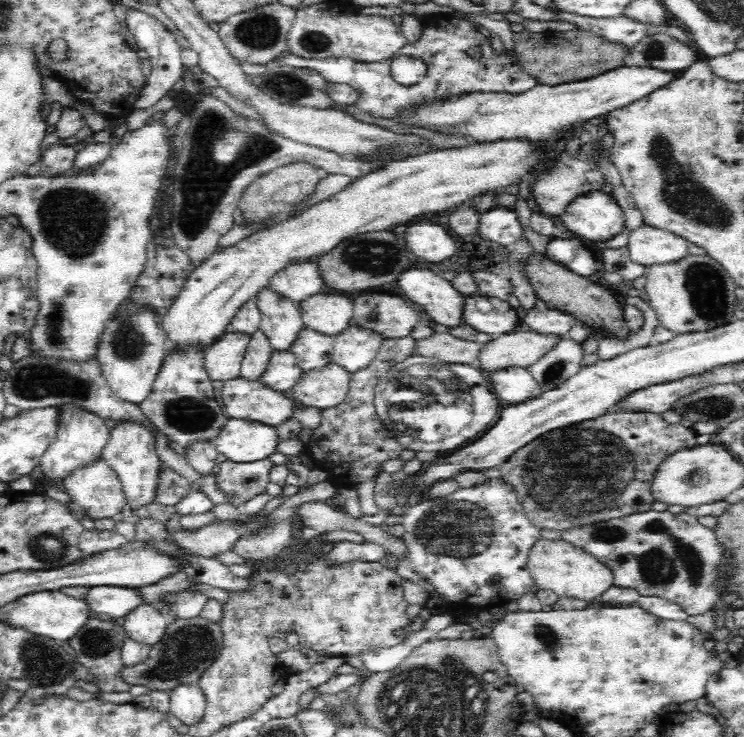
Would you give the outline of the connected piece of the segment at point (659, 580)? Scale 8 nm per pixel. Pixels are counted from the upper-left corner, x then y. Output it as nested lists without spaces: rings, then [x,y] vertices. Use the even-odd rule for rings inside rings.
[[[650,509],[627,517],[567,530],[561,534],[561,538],[600,559],[600,562],[613,570],[614,585],[633,588],[638,591],[640,597],[660,597],[672,601],[680,605],[687,615],[706,612],[720,600],[716,584],[719,570],[724,564],[725,548],[715,529],[700,524],[693,514],[672,514],[668,509],[662,512]]]

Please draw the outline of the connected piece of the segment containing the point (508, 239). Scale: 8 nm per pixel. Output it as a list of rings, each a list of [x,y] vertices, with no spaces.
[[[505,207],[490,210],[480,218],[478,231],[480,237],[486,241],[496,242],[514,250],[518,242],[525,239],[522,224],[518,221],[515,210]]]

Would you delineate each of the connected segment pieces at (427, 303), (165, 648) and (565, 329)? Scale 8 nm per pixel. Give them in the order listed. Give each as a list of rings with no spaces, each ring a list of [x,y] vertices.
[[[408,268],[398,280],[398,293],[415,307],[426,312],[438,323],[452,328],[460,325],[464,306],[461,295],[449,278],[440,278],[426,268]]]
[[[201,615],[169,621],[160,643],[151,646],[148,658],[136,668],[125,668],[124,681],[143,685],[151,691],[170,691],[181,683],[199,683],[202,674],[214,666],[224,648],[224,631],[220,622]]]
[[[537,299],[536,306],[522,320],[530,326],[532,331],[542,334],[554,334],[569,338],[569,331],[578,324],[578,318],[568,311],[550,308],[546,302]]]

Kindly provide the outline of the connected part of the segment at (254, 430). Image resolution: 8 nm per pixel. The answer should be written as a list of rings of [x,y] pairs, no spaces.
[[[229,419],[211,442],[218,453],[234,462],[256,462],[274,454],[280,442],[275,426],[263,422]]]

